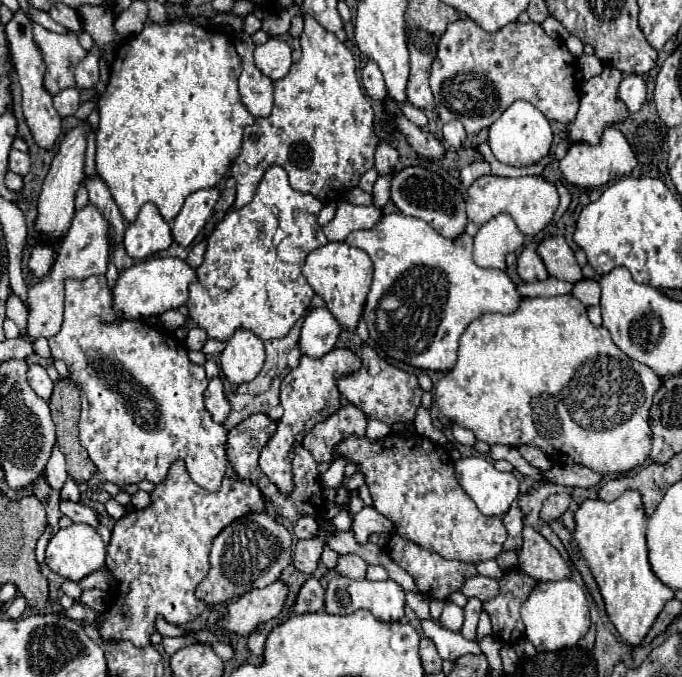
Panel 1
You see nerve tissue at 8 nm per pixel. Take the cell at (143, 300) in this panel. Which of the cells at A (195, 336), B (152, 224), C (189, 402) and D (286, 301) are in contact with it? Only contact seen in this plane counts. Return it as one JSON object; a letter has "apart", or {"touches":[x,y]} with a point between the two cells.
{"A":"apart","B":{"touches":[144,258]},"C":{"touches":[117,313]},"D":{"touches":[189,286]}}

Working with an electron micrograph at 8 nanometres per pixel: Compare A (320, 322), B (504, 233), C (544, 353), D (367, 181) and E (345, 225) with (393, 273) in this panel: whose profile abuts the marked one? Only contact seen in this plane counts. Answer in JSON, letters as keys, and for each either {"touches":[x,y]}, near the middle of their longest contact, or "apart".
{"A":"apart","B":{"touches":[479,265]},"C":{"touches":[471,321]},"D":"apart","E":{"touches":[363,229]}}

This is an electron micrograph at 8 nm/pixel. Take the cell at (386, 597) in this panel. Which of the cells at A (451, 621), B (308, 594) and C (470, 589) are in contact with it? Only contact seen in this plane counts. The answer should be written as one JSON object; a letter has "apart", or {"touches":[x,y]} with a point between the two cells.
{"A":"apart","B":{"touches":[324,599]},"C":"apart"}

